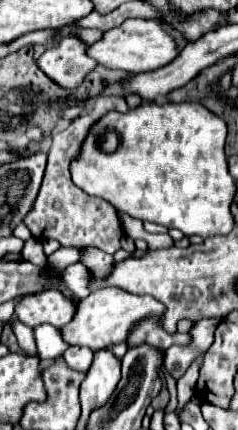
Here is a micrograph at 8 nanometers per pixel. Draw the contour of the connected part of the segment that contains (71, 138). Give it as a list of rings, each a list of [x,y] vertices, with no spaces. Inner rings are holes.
[[[100,97],[94,103],[94,109],[90,113],[86,113],[86,117],[72,121],[68,127],[64,127],[52,135],[48,167],[45,169],[38,197],[36,197],[30,213],[26,213],[26,217],[24,217],[24,225],[30,229],[34,239],[38,239],[38,241],[56,239],[62,247],[96,247],[110,255],[114,255],[120,249],[122,223],[118,219],[118,211],[108,201],[86,195],[82,189],[78,189],[72,183],[72,177],[70,177],[70,163],[74,159],[78,159],[82,141],[86,139],[90,127],[96,121],[100,121],[100,117],[104,117],[108,111],[126,113],[128,105],[124,99],[118,99],[118,97]]]

